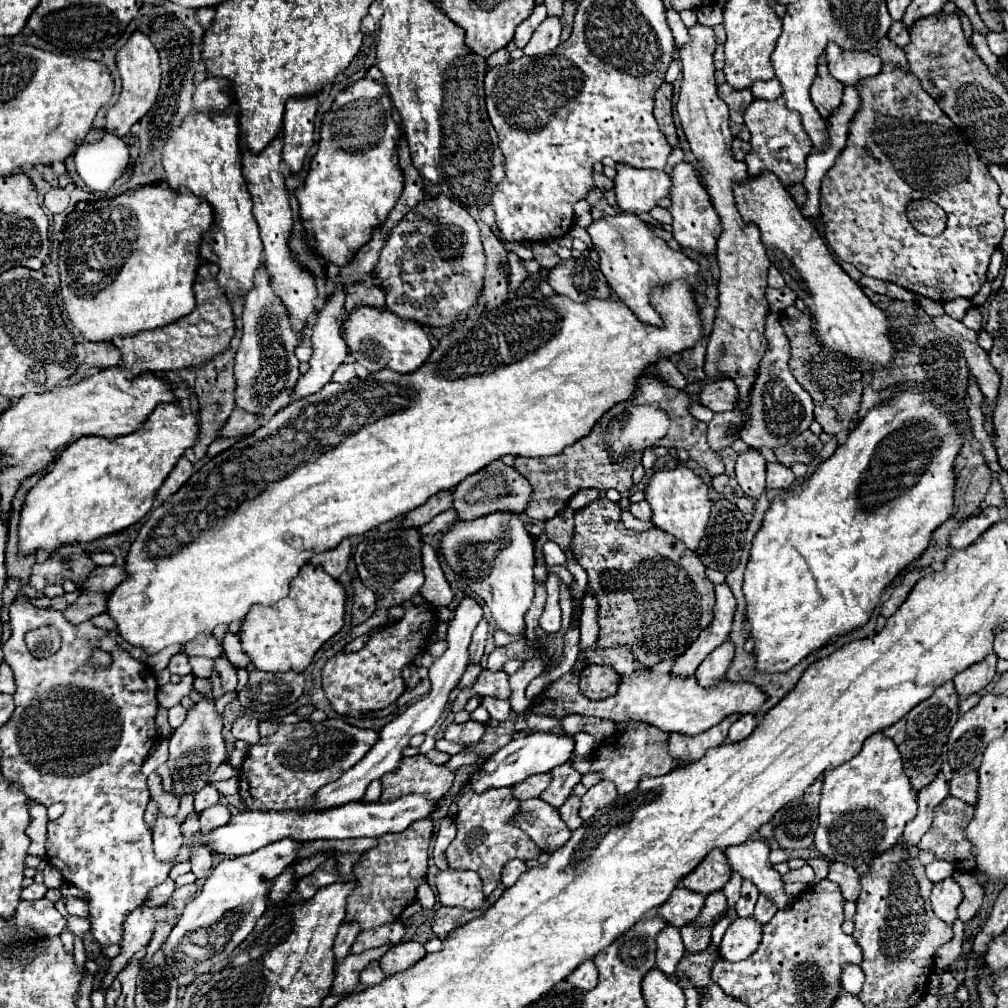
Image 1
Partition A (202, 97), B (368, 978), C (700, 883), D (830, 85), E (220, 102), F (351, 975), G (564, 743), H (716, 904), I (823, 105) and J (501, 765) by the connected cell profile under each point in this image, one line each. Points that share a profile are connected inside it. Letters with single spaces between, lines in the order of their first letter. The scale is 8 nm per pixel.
A E
B
C
D I
F
G J
H

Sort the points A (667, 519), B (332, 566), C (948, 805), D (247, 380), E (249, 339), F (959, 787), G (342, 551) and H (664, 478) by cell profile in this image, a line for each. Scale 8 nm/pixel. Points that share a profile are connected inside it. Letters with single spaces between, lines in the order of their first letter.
A H
B G
C
D E
F

